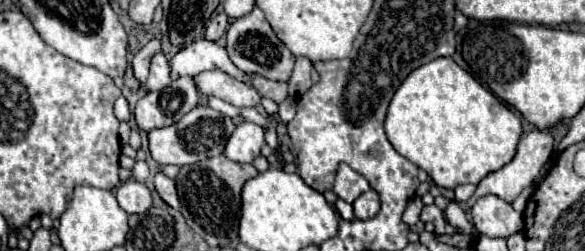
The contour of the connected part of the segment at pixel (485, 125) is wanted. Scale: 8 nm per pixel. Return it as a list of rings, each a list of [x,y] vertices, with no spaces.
[[[437,57],[409,73],[393,95],[387,119],[385,135],[389,143],[405,159],[423,169],[439,187],[455,189],[463,183],[479,183],[489,173],[501,169],[515,157],[517,141],[523,133],[521,119],[515,111],[503,105],[493,93],[483,89],[467,71],[463,71],[451,57]]]

